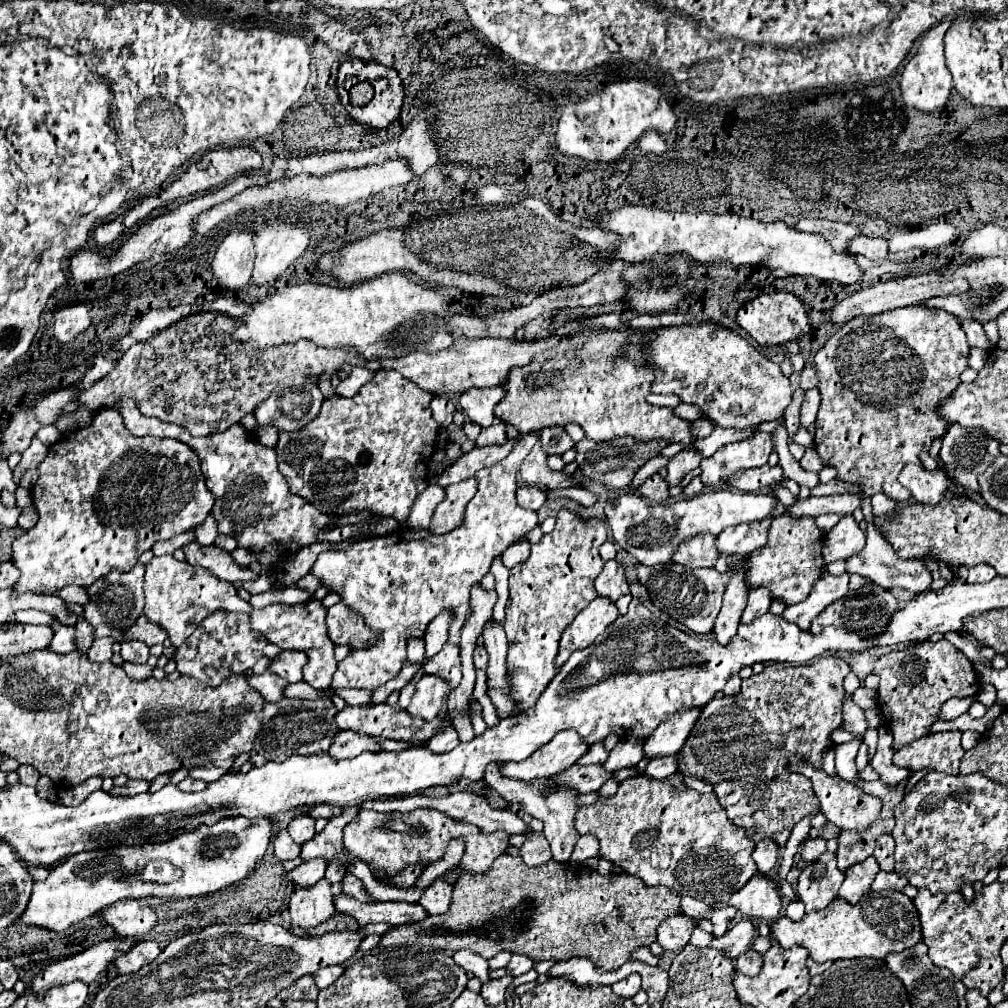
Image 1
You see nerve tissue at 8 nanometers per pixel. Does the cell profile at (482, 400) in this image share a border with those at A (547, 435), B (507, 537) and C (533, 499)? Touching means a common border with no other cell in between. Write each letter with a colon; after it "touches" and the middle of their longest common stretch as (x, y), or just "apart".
A: apart
B: apart
C: apart

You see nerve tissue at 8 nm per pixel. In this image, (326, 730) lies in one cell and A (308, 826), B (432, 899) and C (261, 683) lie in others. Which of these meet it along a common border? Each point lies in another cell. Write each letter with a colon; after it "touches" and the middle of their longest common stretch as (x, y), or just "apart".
A: apart
B: apart
C: touches (274, 701)

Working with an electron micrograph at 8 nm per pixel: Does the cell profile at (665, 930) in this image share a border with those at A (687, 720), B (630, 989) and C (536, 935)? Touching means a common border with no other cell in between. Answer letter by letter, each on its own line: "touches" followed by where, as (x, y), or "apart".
A: apart
B: apart
C: touches (662, 922)

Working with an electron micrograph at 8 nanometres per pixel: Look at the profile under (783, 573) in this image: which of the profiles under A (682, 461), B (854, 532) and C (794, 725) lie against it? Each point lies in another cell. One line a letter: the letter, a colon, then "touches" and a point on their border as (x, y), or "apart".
A: apart
B: touches (821, 553)
C: apart

